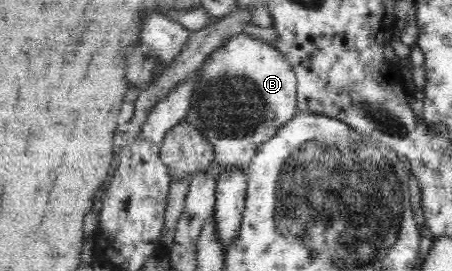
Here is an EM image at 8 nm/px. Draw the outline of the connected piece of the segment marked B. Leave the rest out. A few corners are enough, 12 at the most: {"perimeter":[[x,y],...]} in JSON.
{"perimeter":[[243,33],[204,62],[183,122],[246,173],[297,113],[293,67]]}

